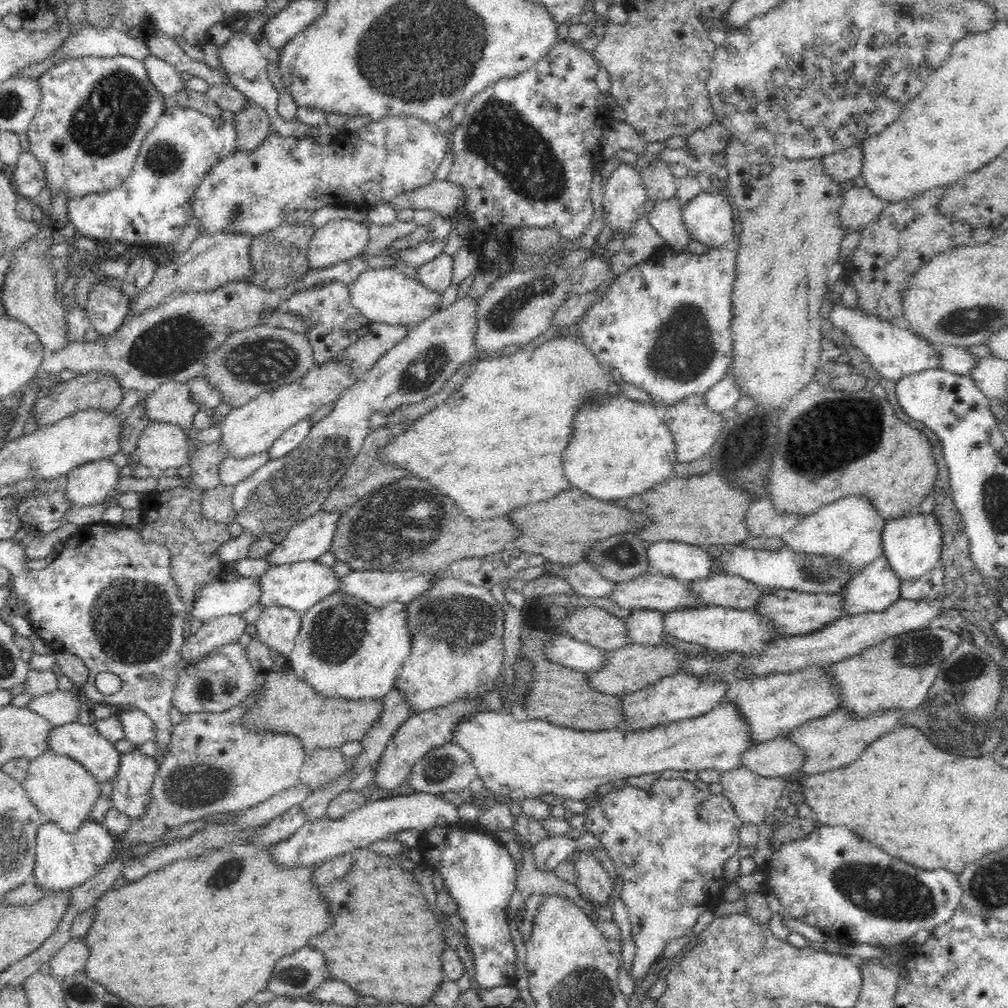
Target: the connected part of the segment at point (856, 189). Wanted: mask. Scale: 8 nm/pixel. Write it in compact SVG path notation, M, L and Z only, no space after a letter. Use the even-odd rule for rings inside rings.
M858 184L845 190L839 210L841 225L847 232L859 230L878 218L881 210L890 204L878 198L868 187Z

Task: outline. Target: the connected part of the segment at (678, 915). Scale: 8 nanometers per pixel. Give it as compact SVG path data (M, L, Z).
M660 777L656 779L650 786L650 790L642 789L635 786L627 785L623 789L614 789L606 793L601 799L598 800L596 805L590 810L583 813L585 817L584 829L586 832L591 832L593 835L600 837L600 841L604 849L608 853L608 857L613 860L613 865L616 867L618 877L622 878L622 891L619 897L622 898L624 904L627 906L629 912L629 919L632 925L631 936L636 943L636 957L634 958L633 965L631 966L630 978L636 981L646 976L650 966L658 962L664 952L664 948L670 942L678 938L688 936L690 937L693 932L692 928L698 920L698 916L706 910L715 911L719 904L724 888L729 884L729 880L722 877L724 863L729 858L737 854L738 849L741 848L740 841L740 828L742 828L742 821L736 815L732 803L722 793L714 794L709 790L700 791L693 784L692 781L686 780L682 777L678 779L663 779Z

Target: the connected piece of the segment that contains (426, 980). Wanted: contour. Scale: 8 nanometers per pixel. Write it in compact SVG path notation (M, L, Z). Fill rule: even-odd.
M363 847L324 861L312 877L314 885L328 902L330 914L334 914L334 924L324 934L312 936L308 946L324 950L330 976L350 984L360 994L374 996L384 1002L399 1002L409 1007L428 1004L445 978L440 956L446 950L446 944L432 910L426 908L426 900L415 874L401 868L400 860L373 853Z

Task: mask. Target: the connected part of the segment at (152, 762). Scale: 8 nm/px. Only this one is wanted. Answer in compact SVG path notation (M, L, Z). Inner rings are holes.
M138 745L131 752L121 754L119 769L112 779L113 808L132 820L144 815L157 770L156 758L143 754Z

